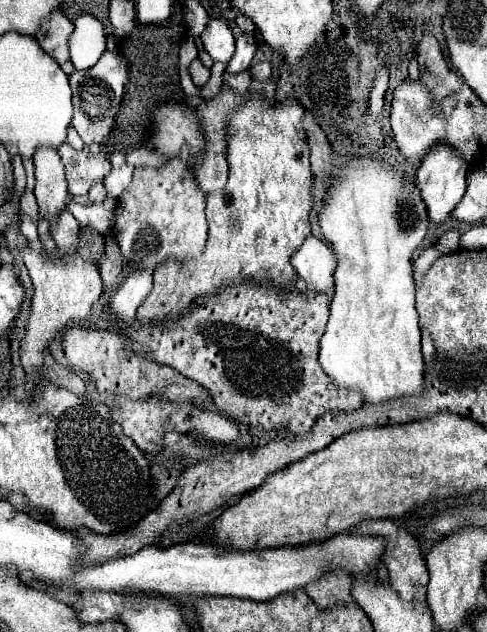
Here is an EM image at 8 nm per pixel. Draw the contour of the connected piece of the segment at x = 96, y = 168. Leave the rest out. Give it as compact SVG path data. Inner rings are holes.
M63 143L57 153L61 155L61 161L67 169L71 195L87 195L89 187L97 181L103 181L111 171L111 163L105 157L91 157L83 151L75 151L67 143Z

